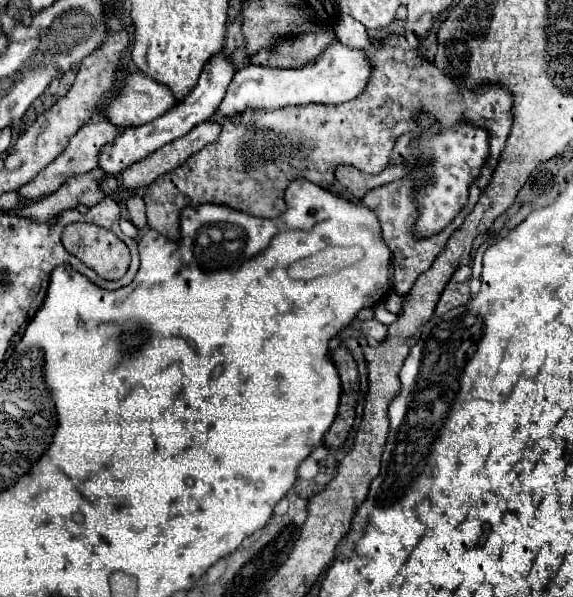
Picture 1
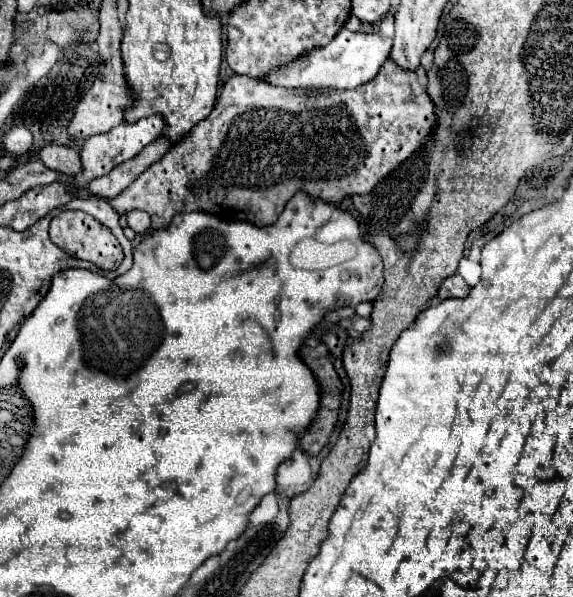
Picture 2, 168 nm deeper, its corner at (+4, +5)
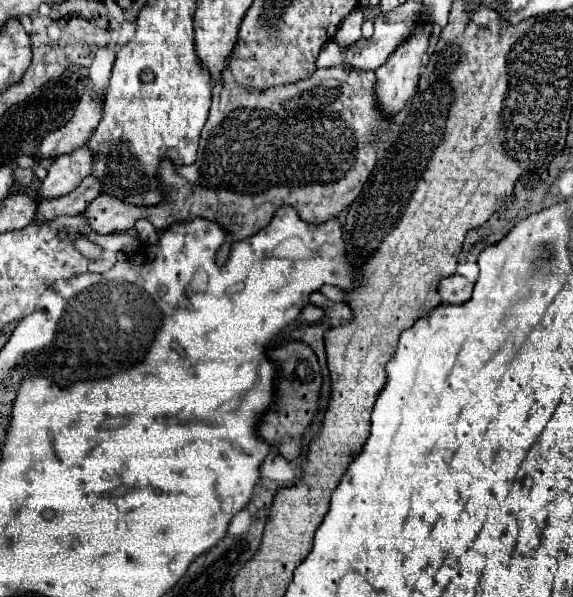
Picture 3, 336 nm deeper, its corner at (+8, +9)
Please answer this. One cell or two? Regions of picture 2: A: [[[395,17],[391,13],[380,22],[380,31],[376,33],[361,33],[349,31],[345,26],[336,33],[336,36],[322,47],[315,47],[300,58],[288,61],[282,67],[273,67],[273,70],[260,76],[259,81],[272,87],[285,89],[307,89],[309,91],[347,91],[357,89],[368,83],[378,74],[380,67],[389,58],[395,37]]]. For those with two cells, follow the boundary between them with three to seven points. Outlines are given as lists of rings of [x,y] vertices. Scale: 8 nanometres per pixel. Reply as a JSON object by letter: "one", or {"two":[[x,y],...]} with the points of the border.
{"A":"one"}

